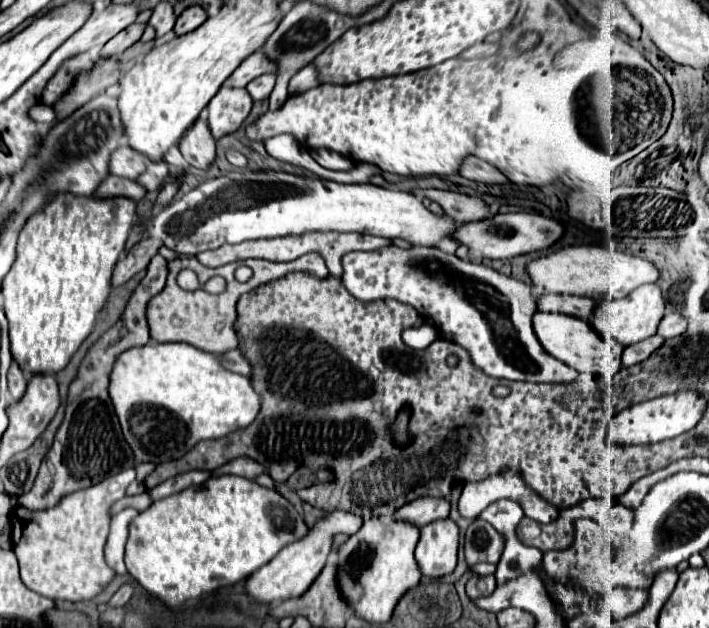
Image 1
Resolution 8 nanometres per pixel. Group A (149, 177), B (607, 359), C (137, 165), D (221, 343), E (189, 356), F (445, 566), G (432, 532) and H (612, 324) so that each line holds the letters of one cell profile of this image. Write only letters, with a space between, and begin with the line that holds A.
A
B
C
D
E
F G
H

